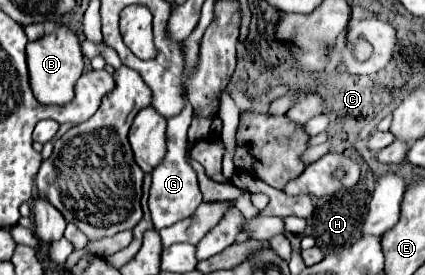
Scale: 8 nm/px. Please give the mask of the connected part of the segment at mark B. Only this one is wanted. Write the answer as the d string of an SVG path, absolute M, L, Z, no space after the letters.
M57 23L53 33L43 35L37 41L27 43L27 67L29 67L29 79L31 89L37 97L37 101L45 105L65 105L73 99L73 85L83 73L83 53L77 33L73 33L67 25Z

